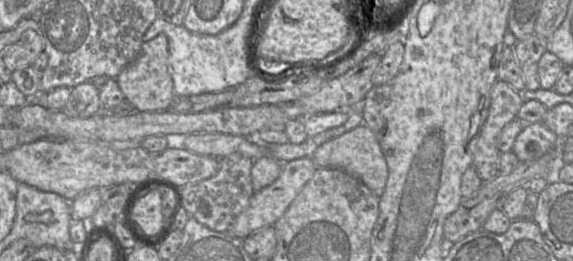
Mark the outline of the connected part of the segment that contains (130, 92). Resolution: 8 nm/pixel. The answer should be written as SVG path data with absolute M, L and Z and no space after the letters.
M159 34L148 42L143 42L139 55L115 78L125 100L140 112L166 111L175 94L173 81L168 72L168 40Z

